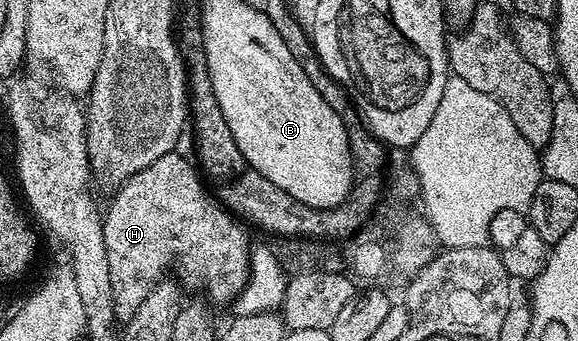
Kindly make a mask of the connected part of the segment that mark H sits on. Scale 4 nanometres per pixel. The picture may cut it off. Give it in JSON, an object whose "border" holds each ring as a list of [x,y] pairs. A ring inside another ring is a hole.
{"border":[[[175,151],[160,155],[156,163],[148,163],[144,171],[136,171],[128,180],[113,190],[114,198],[104,209],[102,230],[104,251],[108,251],[108,271],[112,275],[114,312],[119,318],[128,319],[152,291],[157,281],[163,280],[174,261],[177,280],[187,290],[203,289],[215,306],[229,306],[244,291],[250,278],[250,250],[252,240],[245,233],[243,222],[225,208],[217,196],[209,197],[202,186],[203,178],[195,162]]]}

